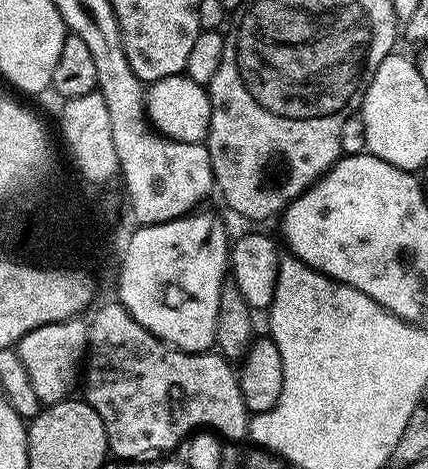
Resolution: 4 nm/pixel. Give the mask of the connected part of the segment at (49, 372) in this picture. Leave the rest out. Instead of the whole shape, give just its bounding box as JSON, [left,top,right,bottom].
[16,318,89,405]

